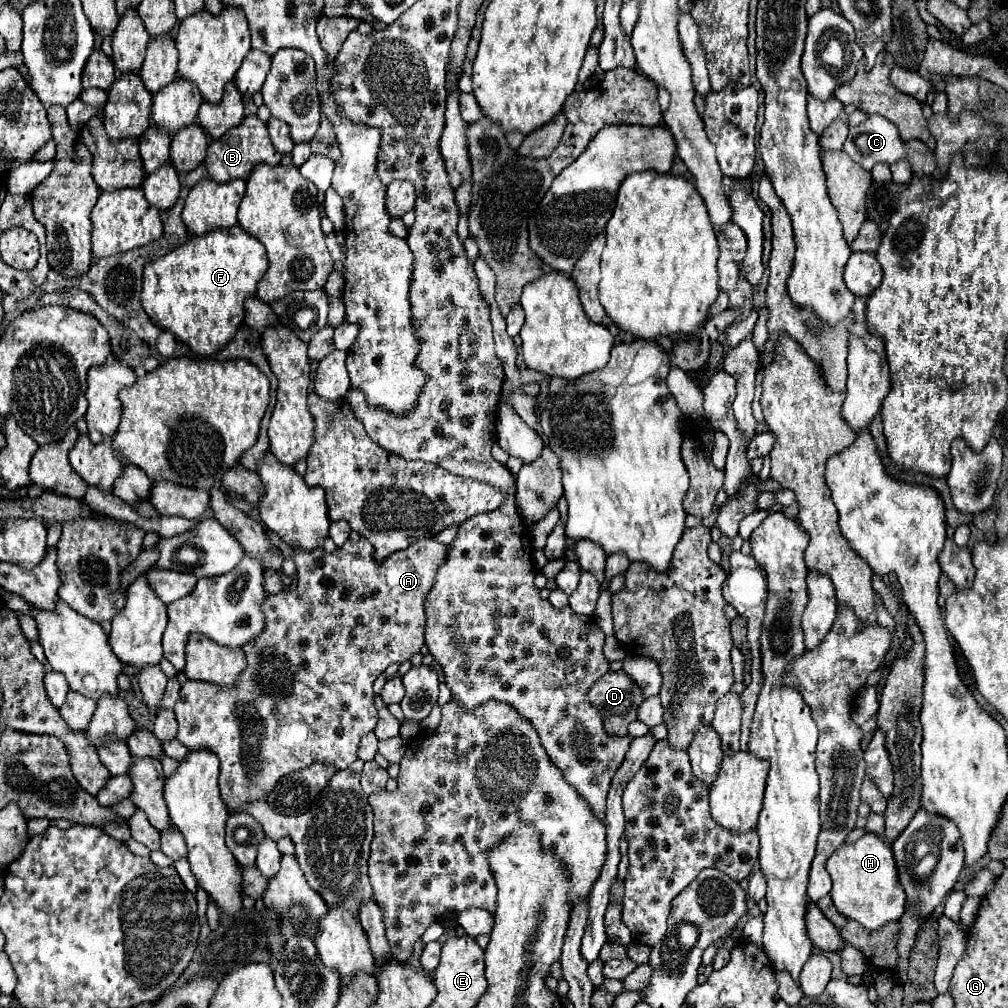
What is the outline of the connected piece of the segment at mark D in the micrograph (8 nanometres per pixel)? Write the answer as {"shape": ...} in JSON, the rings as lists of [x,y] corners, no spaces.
{"shape":[[[623,671],[603,675],[587,693],[587,701],[601,713],[603,729],[611,737],[627,735],[627,725],[637,719],[637,707],[643,699],[641,689]]]}

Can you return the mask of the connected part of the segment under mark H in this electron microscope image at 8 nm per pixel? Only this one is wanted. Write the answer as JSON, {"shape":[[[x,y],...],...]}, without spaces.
{"shape":[[[865,833],[855,843],[843,843],[827,859],[827,871],[833,879],[833,905],[843,917],[861,923],[869,931],[875,931],[889,921],[901,919],[905,911],[905,891],[899,883],[893,851],[881,837]]]}

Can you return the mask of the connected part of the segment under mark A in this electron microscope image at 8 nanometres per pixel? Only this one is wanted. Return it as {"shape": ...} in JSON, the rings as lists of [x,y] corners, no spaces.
{"shape":[[[425,537],[413,545],[409,545],[407,549],[401,549],[389,557],[385,557],[383,561],[377,561],[373,555],[373,545],[365,539],[361,539],[359,543],[351,543],[345,541],[343,547],[335,549],[333,553],[325,553],[323,549],[315,549],[315,551],[301,551],[295,549],[293,551],[293,561],[297,565],[299,571],[299,583],[295,591],[285,591],[279,595],[269,595],[263,603],[263,611],[265,611],[265,631],[257,637],[255,643],[249,643],[243,647],[245,657],[247,657],[247,669],[243,671],[241,679],[237,685],[233,687],[221,687],[221,685],[211,685],[211,683],[203,683],[203,681],[187,681],[181,691],[179,691],[179,699],[173,707],[173,713],[177,717],[177,739],[189,749],[189,751],[199,751],[199,749],[209,749],[213,751],[219,761],[221,761],[221,775],[219,775],[219,787],[221,787],[221,797],[223,803],[227,805],[227,809],[231,813],[241,811],[243,805],[251,803],[251,801],[259,801],[259,799],[267,799],[267,795],[273,791],[275,783],[291,773],[291,771],[299,771],[309,767],[311,763],[325,763],[325,765],[333,765],[335,769],[347,769],[355,759],[357,759],[357,747],[359,747],[359,739],[373,731],[377,725],[377,707],[373,703],[373,681],[379,677],[379,673],[383,673],[391,663],[403,663],[409,661],[415,653],[419,653],[421,645],[423,645],[423,629],[425,629],[425,597],[429,593],[429,589],[433,587],[433,579],[437,573],[437,567],[445,563],[445,555],[447,555],[447,547],[431,537]]]}

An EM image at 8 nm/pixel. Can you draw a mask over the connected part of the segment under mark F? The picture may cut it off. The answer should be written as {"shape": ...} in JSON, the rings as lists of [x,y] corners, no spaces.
{"shape":[[[239,225],[235,229],[215,229],[203,237],[191,237],[187,245],[169,251],[165,257],[155,259],[143,269],[141,305],[149,319],[163,331],[171,331],[179,341],[187,343],[199,355],[213,355],[233,339],[245,317],[245,299],[255,295],[257,283],[267,271],[265,247],[245,233]]]}

